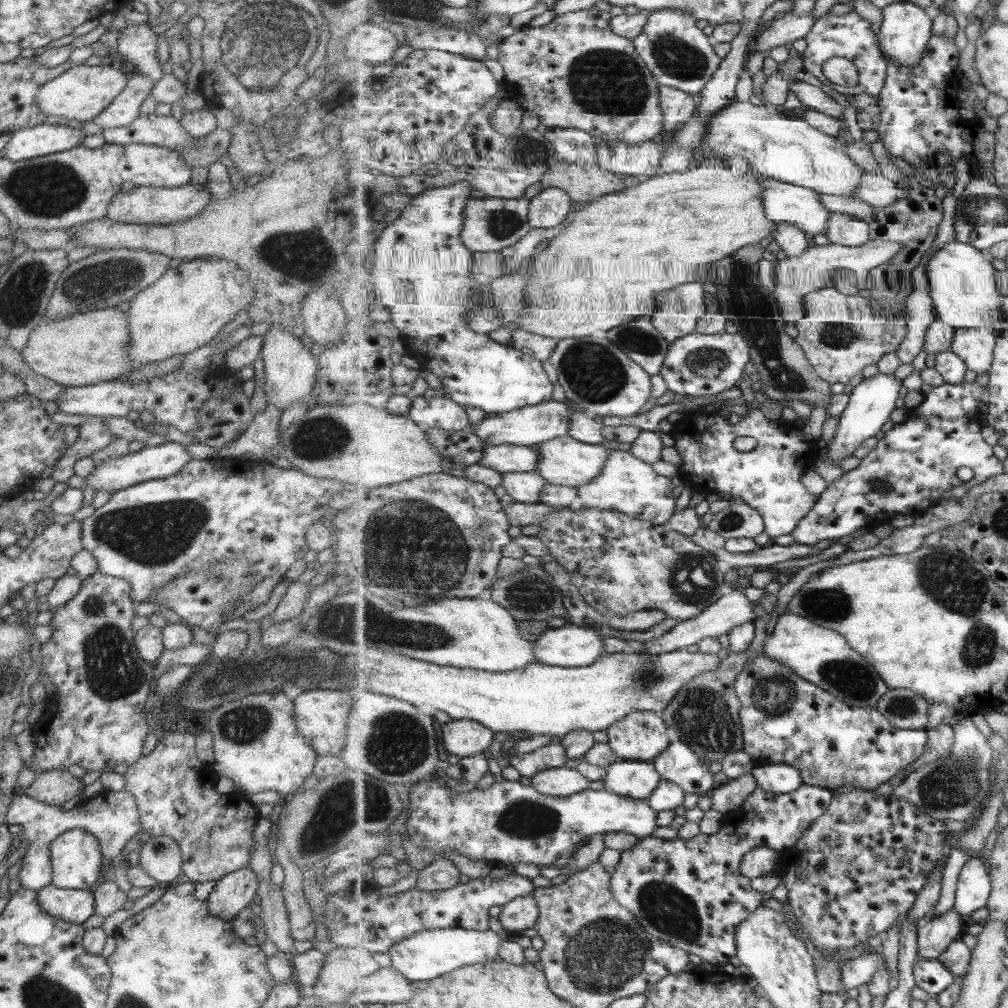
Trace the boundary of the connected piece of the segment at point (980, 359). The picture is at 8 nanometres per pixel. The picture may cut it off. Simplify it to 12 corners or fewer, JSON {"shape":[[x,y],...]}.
{"shape":[[993,325],[956,329],[950,350],[971,370],[991,370]]}

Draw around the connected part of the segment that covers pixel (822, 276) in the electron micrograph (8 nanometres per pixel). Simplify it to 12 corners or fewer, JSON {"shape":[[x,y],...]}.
{"shape":[[869,239],[829,243],[776,260],[782,317],[806,315],[805,296],[834,287],[837,269],[869,288],[871,270],[902,249]]}

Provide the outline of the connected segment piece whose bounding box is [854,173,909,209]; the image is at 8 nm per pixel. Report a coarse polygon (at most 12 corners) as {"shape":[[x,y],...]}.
{"shape":[[865,173],[855,198],[887,208],[909,195],[880,173]]}

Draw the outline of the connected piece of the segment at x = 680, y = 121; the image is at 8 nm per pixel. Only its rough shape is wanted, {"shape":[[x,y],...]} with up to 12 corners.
{"shape":[[659,85],[664,128],[677,132],[697,112],[688,92]]}

